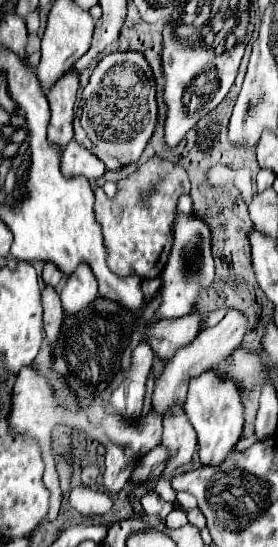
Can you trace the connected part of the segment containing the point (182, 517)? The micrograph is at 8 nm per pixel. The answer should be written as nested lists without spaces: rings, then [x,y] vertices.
[[[173,510],[166,518],[166,526],[169,529],[180,528],[188,523],[184,510]]]

